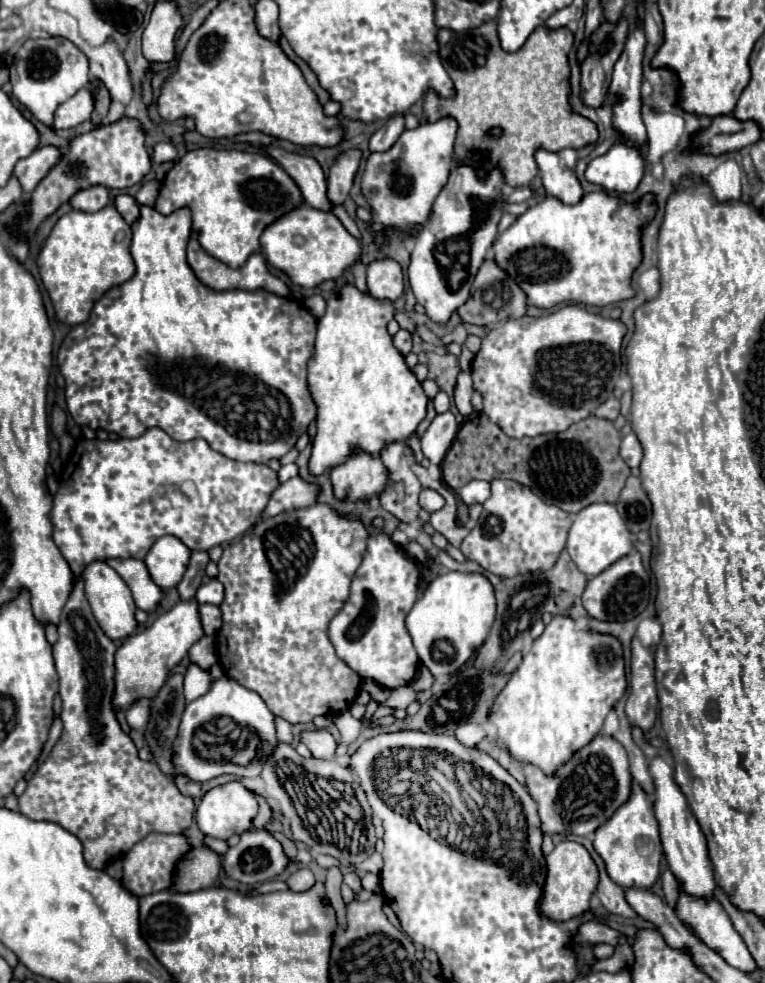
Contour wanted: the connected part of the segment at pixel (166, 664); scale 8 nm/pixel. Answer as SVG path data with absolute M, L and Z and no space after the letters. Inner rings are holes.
M178 602L170 612L162 614L150 628L140 634L128 636L124 644L116 650L114 656L114 696L112 708L114 710L128 710L136 698L154 698L156 692L164 686L170 670L178 666L184 656L188 654L190 646L202 638L202 624L198 618L198 602Z

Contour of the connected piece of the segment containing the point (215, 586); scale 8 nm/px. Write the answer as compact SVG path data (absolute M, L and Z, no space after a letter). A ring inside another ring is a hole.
M212 578L208 584L202 584L202 586L198 588L198 592L196 592L196 600L198 600L198 602L220 604L222 598L224 598L224 588L222 588L222 584L220 584L216 578Z

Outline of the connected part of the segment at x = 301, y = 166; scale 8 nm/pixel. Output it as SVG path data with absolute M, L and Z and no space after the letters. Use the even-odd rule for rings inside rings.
M268 146L266 148L268 156L274 158L282 168L296 180L300 186L304 200L312 204L318 210L330 210L332 204L326 200L326 178L320 168L320 164L310 158L310 156L300 156L300 154L290 154L282 148Z

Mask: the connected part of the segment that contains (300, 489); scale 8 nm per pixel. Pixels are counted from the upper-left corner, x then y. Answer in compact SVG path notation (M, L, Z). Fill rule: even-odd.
M300 476L290 478L288 482L282 482L268 500L268 506L264 508L262 518L272 518L276 514L288 512L288 510L300 510L304 506L312 506L316 500L316 486L306 484Z

